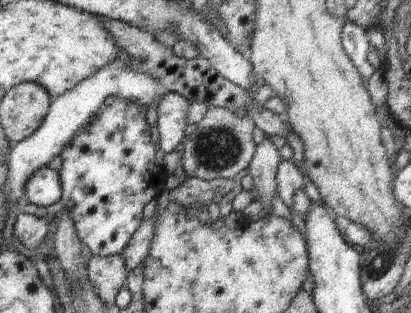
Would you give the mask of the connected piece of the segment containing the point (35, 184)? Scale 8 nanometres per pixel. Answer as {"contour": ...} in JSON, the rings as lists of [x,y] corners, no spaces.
{"contour":[[[49,167],[41,168],[30,177],[26,185],[26,201],[44,207],[61,202],[62,189],[60,175]]]}

